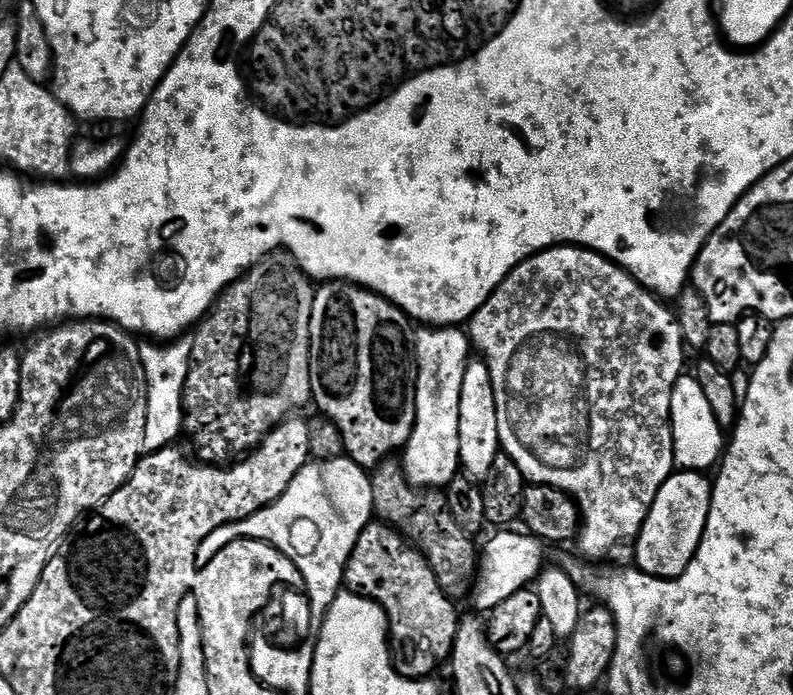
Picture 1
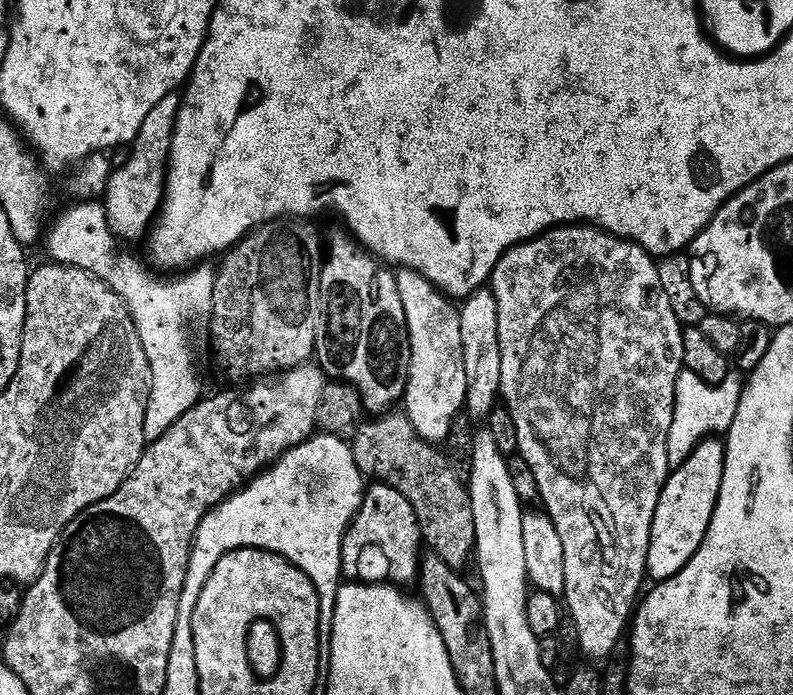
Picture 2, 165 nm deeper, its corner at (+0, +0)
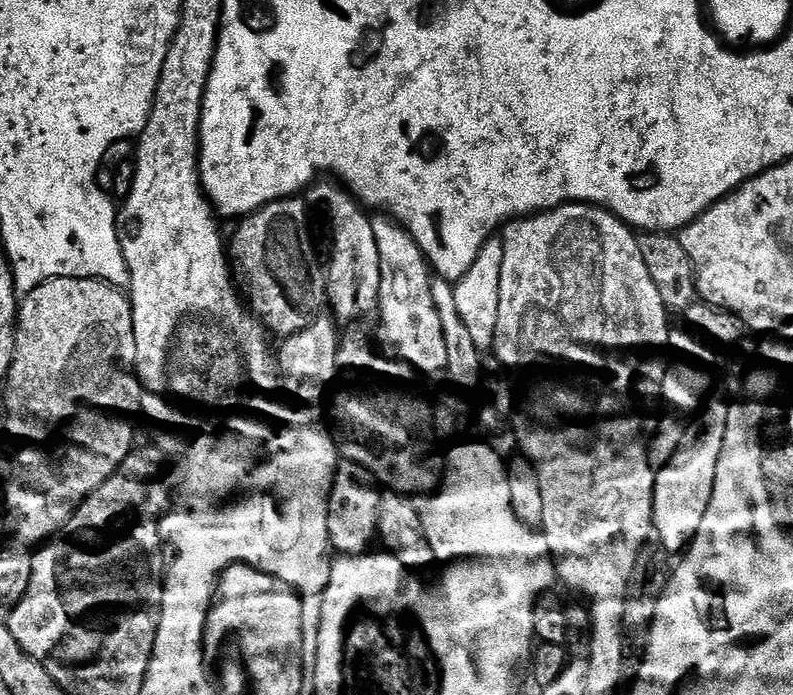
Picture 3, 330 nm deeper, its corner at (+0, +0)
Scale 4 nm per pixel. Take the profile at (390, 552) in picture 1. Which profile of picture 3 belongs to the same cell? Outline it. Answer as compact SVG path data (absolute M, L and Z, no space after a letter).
M341 459L336 465L336 477L328 495L328 542L333 553L340 556L363 556L378 540L378 520L382 492L372 476L362 466Z

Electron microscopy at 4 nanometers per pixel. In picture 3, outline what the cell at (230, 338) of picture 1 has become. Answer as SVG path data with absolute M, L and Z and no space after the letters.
M275 200L243 217L226 248L232 278L241 297L265 329L272 334L277 332L280 338L292 336L315 320L325 307L328 294L326 268L316 257L308 233L309 205L301 200Z

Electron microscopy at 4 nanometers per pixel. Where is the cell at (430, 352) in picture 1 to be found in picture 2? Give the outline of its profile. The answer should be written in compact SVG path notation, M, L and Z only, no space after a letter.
M400 268L396 272L398 294L402 294L402 306L406 310L406 322L410 334L410 374L408 389L402 401L408 420L418 434L430 444L443 445L448 437L452 420L466 408L466 362L462 354L462 322L460 308L422 274L412 268Z

